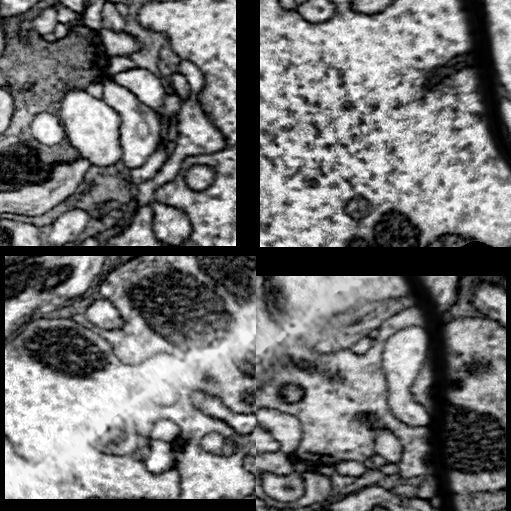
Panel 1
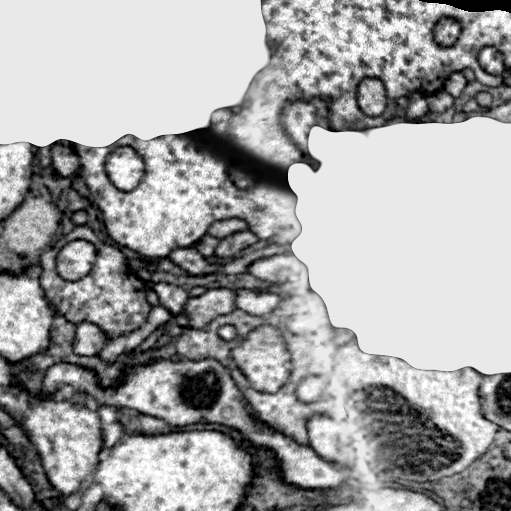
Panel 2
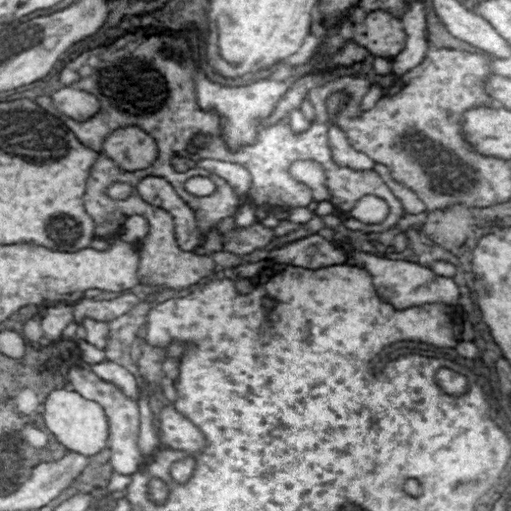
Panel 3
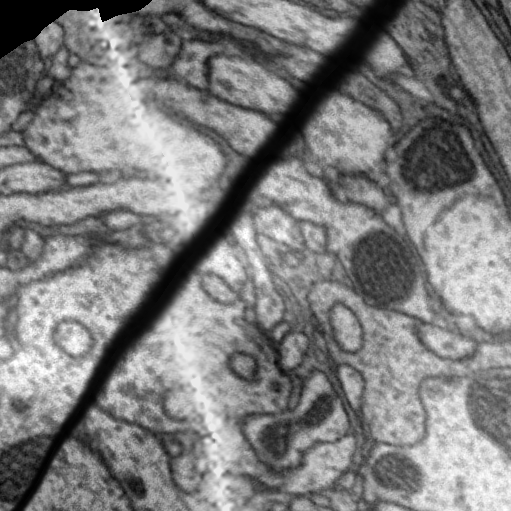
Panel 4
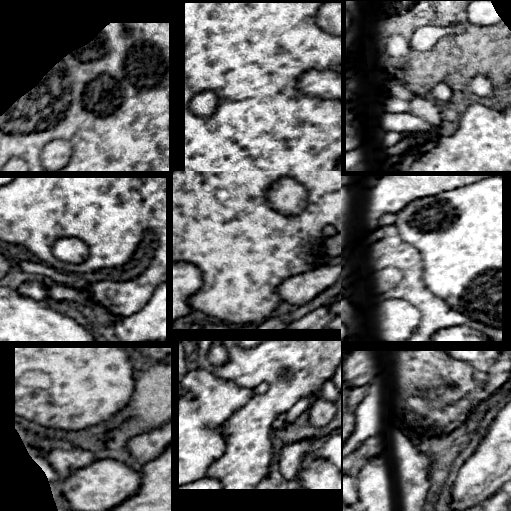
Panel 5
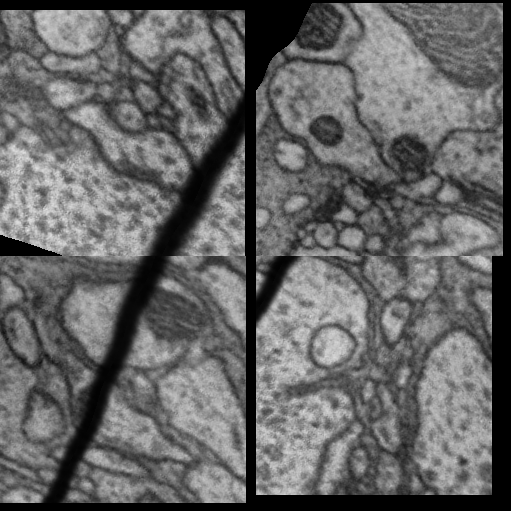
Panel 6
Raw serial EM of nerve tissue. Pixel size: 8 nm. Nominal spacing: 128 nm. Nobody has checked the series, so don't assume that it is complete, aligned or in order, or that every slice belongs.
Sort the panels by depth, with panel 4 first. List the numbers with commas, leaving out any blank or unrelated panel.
4, 6, 2, 5, 3, 1

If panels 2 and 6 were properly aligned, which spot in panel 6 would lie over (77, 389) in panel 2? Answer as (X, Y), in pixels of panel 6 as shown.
(185, 431)

